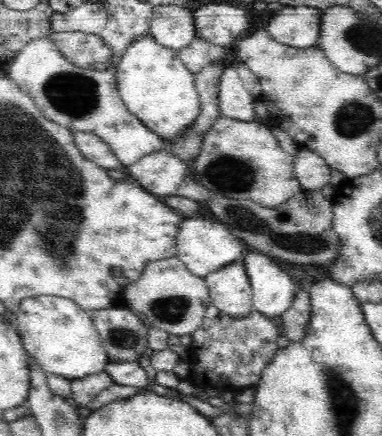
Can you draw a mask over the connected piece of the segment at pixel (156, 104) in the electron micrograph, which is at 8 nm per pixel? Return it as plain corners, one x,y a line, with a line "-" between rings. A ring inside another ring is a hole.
150,33
137,37
137,39
135,39
135,41
133,41
127,49
125,49
125,53
123,53
123,57
121,57
121,61
116,67
116,78
118,81
118,93
122,98
123,104
125,104
127,109
133,113
133,115
136,115
136,117
139,118
149,129
153,130
153,133
156,133
160,137
165,144
165,149
168,149
166,144
169,143
169,141
173,141
173,137
181,137
181,135
185,133
185,130
183,129
185,129
185,127
186,129
189,129
189,127
195,123
195,119
199,117
199,113
201,113
200,98
194,84
194,73
185,67
185,64
181,61
181,59
179,59
177,51
169,49
167,46
163,47
160,43
157,43

